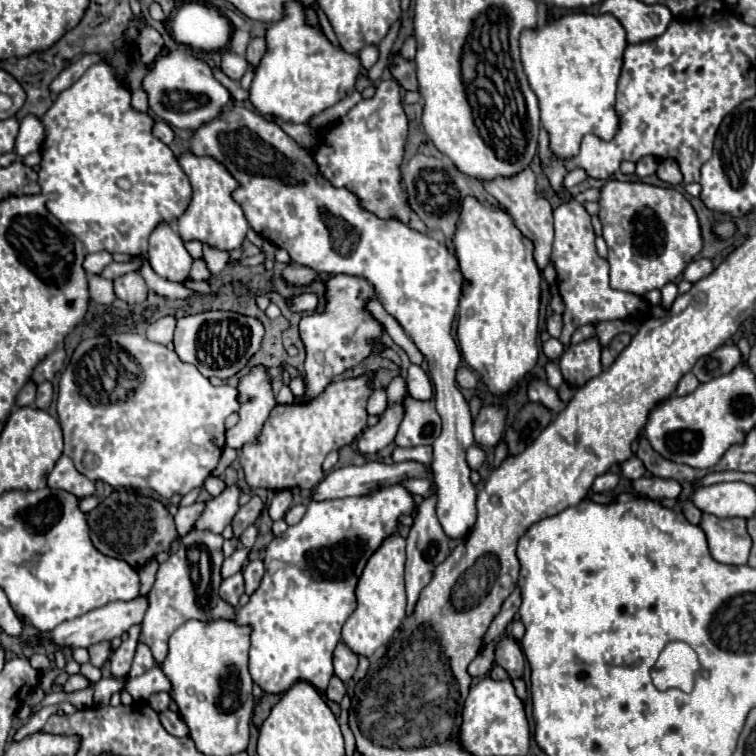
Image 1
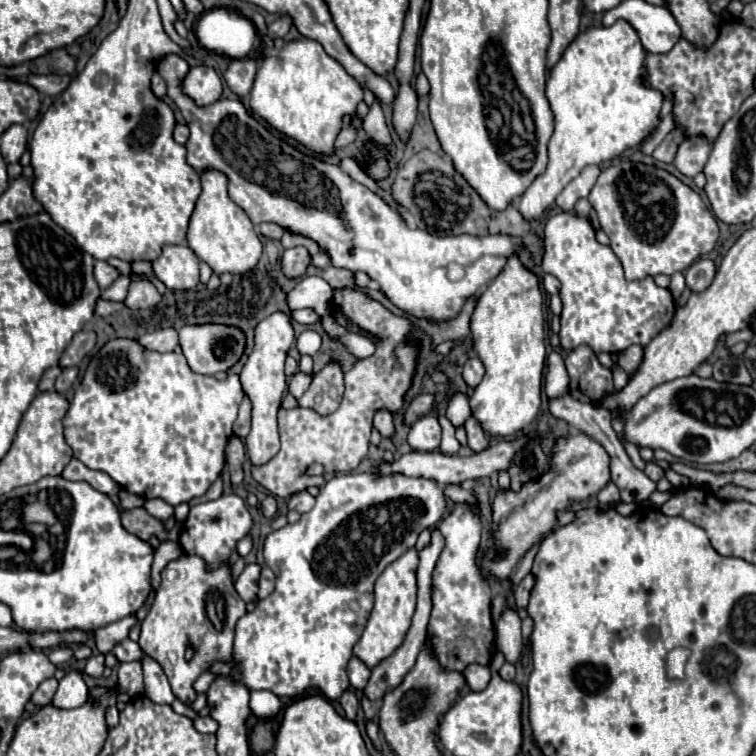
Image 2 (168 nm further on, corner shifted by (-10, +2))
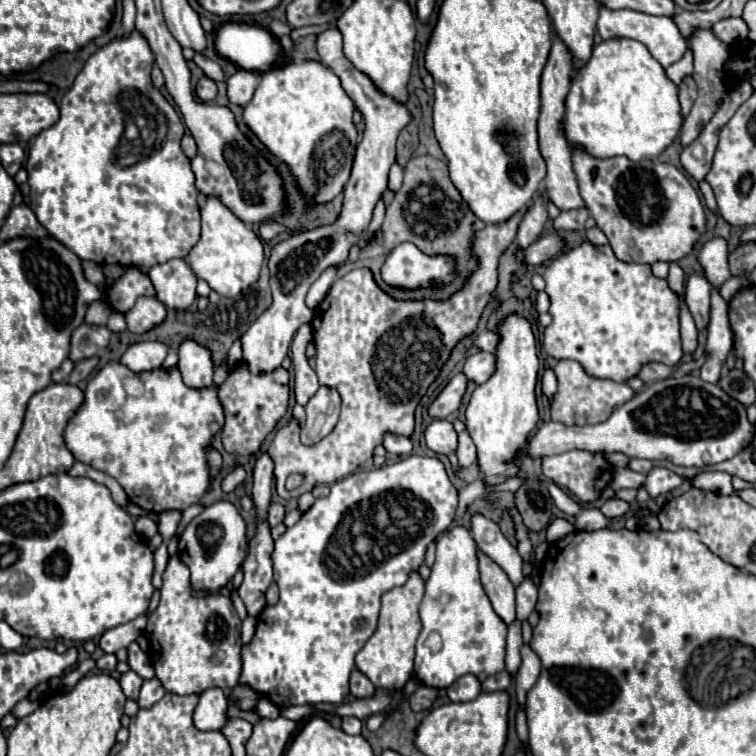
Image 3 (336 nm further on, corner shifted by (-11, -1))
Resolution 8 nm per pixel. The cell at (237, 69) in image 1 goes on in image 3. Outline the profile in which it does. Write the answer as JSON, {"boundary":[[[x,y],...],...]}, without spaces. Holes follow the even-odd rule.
{"boundary":[[[245,69],[235,71],[227,79],[227,97],[229,97],[229,101],[235,103],[235,105],[245,107],[251,101],[257,83],[259,83],[259,73],[245,71]]]}

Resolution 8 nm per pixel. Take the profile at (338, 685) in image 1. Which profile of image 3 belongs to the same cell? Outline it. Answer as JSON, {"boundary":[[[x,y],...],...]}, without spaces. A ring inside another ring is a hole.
{"boundary":[[[343,717],[343,725],[341,725],[341,729],[345,731],[345,733],[349,733],[349,735],[359,735],[359,731],[361,731],[361,719],[357,719],[357,717]]]}

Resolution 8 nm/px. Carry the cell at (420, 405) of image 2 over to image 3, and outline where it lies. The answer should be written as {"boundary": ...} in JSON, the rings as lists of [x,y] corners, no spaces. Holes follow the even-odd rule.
{"boundary":[[[457,373],[447,383],[447,387],[437,395],[437,399],[429,405],[429,409],[427,409],[429,415],[433,419],[445,419],[451,413],[455,413],[461,405],[461,397],[465,393],[465,387],[467,387],[467,377],[463,373]]]}

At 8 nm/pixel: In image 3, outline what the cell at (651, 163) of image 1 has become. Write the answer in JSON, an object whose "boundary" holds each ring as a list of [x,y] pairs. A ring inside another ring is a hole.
{"boundary":[[[693,29],[691,37],[687,39],[687,43],[689,43],[689,49],[693,51],[693,61],[695,61],[693,79],[695,79],[695,83],[699,87],[699,97],[697,97],[691,113],[683,119],[683,125],[681,125],[679,141],[681,141],[683,147],[687,147],[699,135],[699,131],[709,123],[711,115],[717,111],[719,103],[725,99],[727,91],[725,91],[725,71],[723,71],[723,65],[731,57],[731,47],[725,45],[723,41],[719,41],[711,29]]]}

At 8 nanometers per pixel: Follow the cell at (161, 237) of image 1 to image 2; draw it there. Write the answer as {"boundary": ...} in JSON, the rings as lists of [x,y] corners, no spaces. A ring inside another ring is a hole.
{"boundary":[[[164,246],[152,272],[168,290],[190,290],[198,284],[198,258],[186,246]]]}

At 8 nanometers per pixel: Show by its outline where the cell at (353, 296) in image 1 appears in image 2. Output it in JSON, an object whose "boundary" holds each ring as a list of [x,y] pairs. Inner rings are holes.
{"boundary":[[[328,364],[322,372],[314,374],[310,388],[298,400],[300,406],[316,410],[320,416],[332,414],[342,400],[344,394],[344,378],[342,368],[338,364]]]}

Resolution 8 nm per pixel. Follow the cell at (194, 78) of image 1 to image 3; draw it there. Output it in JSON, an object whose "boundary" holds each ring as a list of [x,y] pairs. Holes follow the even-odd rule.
{"boundary":[[[201,77],[201,79],[197,81],[195,93],[197,93],[197,97],[199,97],[201,101],[213,101],[215,95],[217,95],[217,85],[215,85],[215,81],[209,79],[209,77]]]}

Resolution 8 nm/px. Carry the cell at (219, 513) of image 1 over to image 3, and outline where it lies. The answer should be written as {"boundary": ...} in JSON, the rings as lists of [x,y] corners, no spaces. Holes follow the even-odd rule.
{"boundary":[[[217,501],[205,507],[181,533],[179,537],[179,557],[191,569],[193,589],[211,589],[227,585],[237,567],[247,555],[247,523],[241,517],[239,509],[231,501]]]}

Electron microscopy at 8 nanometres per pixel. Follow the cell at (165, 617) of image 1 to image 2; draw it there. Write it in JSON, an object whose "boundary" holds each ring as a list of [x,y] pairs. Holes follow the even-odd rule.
{"boundary":[[[184,554],[162,570],[162,584],[156,592],[150,612],[142,620],[138,644],[146,656],[154,658],[162,666],[174,696],[186,706],[192,706],[196,700],[196,678],[212,664],[228,664],[232,660],[234,628],[244,614],[246,604],[234,590],[230,566],[222,564],[214,572],[206,572],[202,558]],[[186,648],[194,650],[190,662],[184,656]]]}

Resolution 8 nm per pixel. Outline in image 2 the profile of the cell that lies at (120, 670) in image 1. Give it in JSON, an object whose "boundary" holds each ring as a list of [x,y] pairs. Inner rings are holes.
{"boundary":[[[122,662],[118,668],[118,684],[120,690],[124,690],[132,700],[134,696],[144,696],[140,662]]]}

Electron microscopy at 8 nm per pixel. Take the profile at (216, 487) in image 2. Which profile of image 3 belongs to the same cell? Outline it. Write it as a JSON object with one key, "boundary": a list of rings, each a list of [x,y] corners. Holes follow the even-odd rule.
{"boundary":[[[194,504],[183,511],[181,521],[178,525],[176,536],[179,537],[185,530],[185,527],[204,510],[204,507],[200,504]]]}

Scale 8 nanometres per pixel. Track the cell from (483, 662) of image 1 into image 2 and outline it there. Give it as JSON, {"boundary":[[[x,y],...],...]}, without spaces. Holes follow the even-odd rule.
{"boundary":[[[470,664],[462,670],[462,676],[472,692],[480,692],[490,682],[490,668],[480,666],[480,664]]]}

